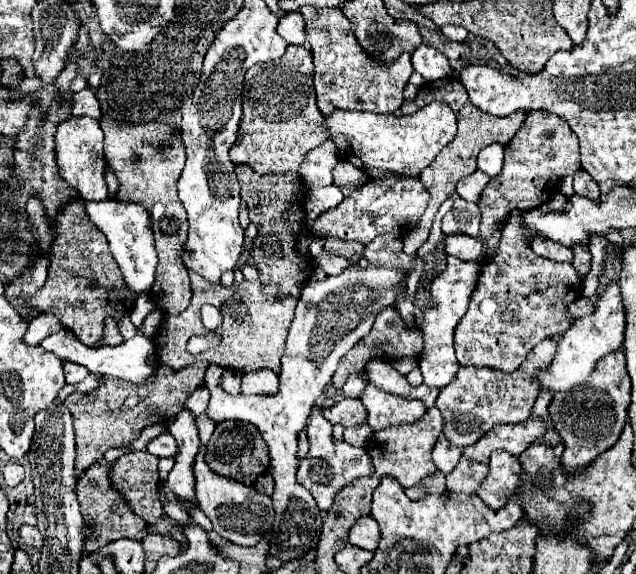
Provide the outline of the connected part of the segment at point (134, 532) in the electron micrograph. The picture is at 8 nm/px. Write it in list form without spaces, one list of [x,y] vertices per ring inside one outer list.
[[[97,462],[93,464],[89,470],[85,470],[79,478],[77,478],[77,498],[81,504],[81,514],[83,518],[91,524],[91,536],[85,544],[87,552],[97,552],[99,548],[107,546],[113,540],[121,540],[121,538],[135,538],[135,540],[143,540],[149,534],[161,534],[161,536],[169,536],[173,540],[177,540],[181,544],[181,552],[183,552],[183,534],[181,530],[177,532],[177,536],[167,534],[167,518],[157,520],[155,524],[147,524],[141,516],[137,516],[129,504],[125,502],[125,498],[113,488],[111,482],[111,474],[109,474],[109,464],[105,462]]]

